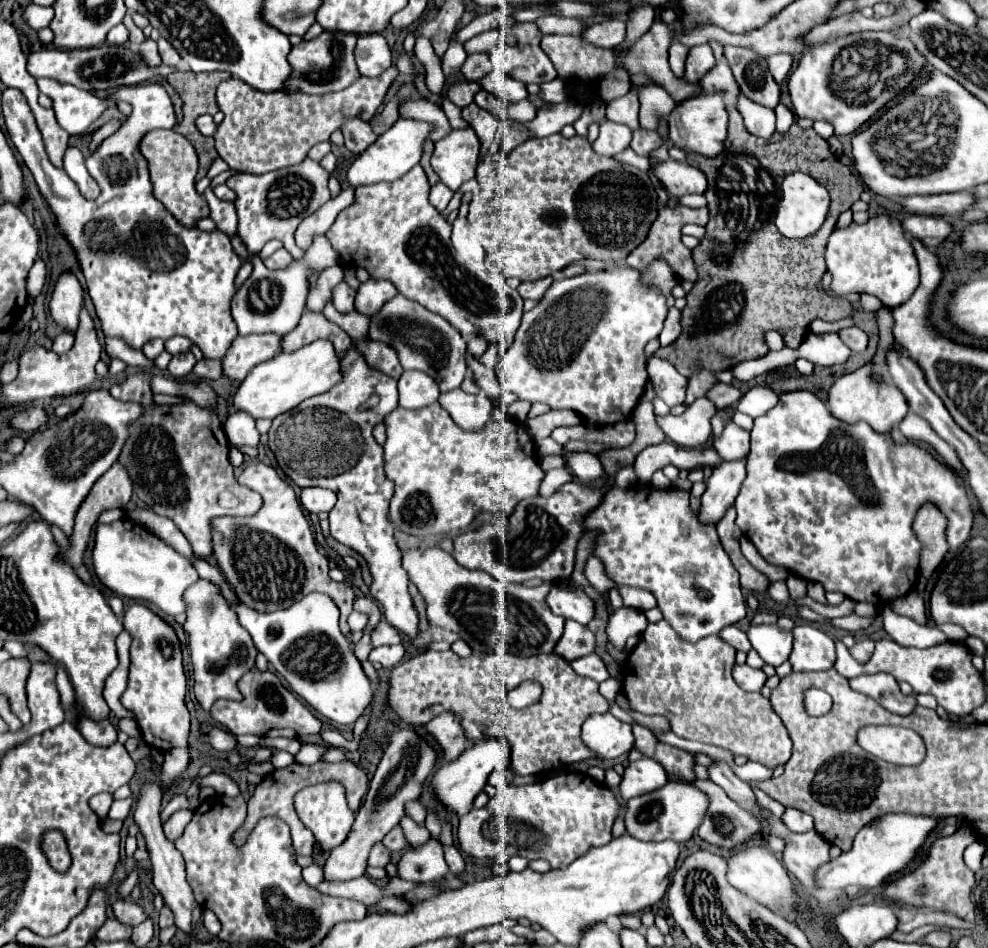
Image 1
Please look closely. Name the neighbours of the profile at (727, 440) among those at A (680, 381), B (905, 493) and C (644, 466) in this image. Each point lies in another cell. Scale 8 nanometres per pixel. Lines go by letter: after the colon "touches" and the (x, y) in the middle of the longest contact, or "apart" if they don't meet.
A: apart
B: touches (750, 444)
C: touches (716, 452)

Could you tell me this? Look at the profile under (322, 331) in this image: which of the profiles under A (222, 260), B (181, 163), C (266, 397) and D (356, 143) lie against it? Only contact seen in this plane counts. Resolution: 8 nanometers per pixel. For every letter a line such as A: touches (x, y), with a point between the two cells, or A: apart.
A: apart
B: apart
C: touches (312, 342)
D: apart

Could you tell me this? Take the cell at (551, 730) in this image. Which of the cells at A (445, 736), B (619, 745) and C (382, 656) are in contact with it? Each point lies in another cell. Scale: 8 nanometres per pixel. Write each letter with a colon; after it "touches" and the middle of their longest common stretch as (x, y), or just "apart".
A: touches (460, 722)
B: touches (581, 735)
C: touches (399, 663)

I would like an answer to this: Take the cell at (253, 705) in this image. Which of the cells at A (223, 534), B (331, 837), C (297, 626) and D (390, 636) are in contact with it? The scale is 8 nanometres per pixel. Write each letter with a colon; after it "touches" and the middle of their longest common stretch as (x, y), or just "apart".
A: apart
B: apart
C: touches (296, 694)
D: apart

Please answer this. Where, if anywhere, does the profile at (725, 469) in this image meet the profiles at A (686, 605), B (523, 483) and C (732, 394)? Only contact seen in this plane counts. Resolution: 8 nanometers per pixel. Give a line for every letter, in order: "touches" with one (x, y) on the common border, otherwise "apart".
A: touches (701, 521)
B: apart
C: apart

